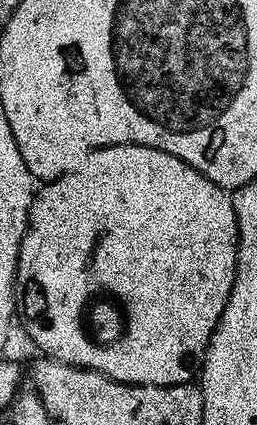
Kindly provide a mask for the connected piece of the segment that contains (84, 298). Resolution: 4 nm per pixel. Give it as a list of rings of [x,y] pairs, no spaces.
[[[107,146],[105,150],[95,150],[86,159],[86,164],[75,172],[65,174],[62,180],[45,185],[43,189],[32,204],[28,235],[20,249],[20,267],[16,273],[18,310],[22,318],[24,314],[24,326],[29,336],[44,353],[41,355],[68,366],[93,370],[96,374],[106,375],[113,382],[124,382],[128,386],[189,385],[195,379],[192,377],[195,374],[197,377],[201,369],[204,355],[208,352],[208,342],[228,303],[224,277],[227,274],[229,277],[230,272],[235,271],[238,261],[240,225],[229,191],[206,180],[206,176],[182,160],[145,146]]]

